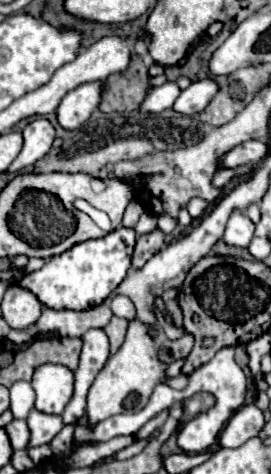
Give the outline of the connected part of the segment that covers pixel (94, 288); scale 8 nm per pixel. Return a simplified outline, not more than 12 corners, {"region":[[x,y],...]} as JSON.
{"region":[[136,232],[74,244],[16,284],[88,310],[124,280]]}

